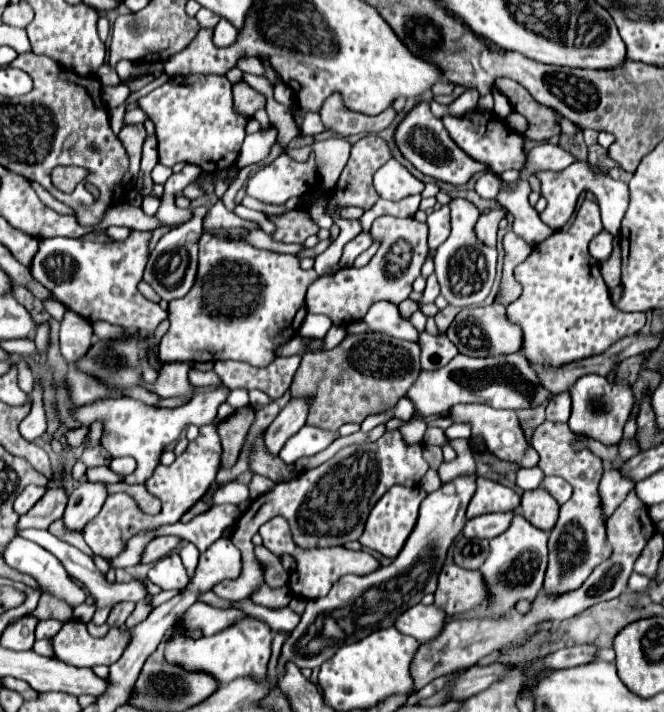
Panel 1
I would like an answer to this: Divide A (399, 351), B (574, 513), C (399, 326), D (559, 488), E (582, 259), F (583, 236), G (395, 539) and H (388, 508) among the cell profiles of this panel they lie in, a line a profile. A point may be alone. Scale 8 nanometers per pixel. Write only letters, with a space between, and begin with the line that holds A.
A
B
C
D
E F
G H

